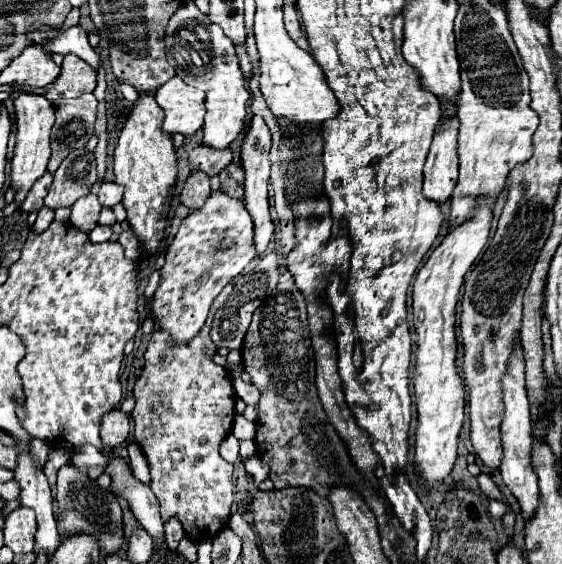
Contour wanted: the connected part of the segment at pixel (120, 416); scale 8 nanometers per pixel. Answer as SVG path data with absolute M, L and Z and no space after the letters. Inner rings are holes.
M114 409L112 413L104 415L104 421L100 425L100 437L104 455L110 455L118 445L122 445L130 435L130 417L122 413L120 409Z

